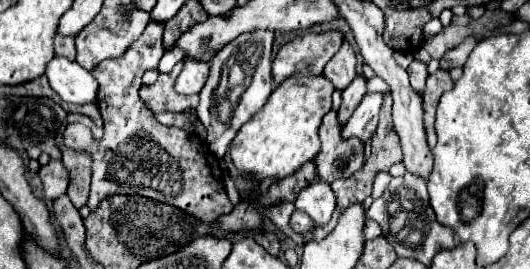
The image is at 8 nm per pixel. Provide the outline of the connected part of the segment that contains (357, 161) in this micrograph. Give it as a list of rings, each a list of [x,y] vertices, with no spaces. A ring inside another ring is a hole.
[[[327,112],[325,120],[319,128],[321,152],[315,156],[317,180],[331,184],[337,178],[347,178],[361,170],[363,166],[363,150],[357,138],[343,140],[341,126],[337,124],[337,112]]]

